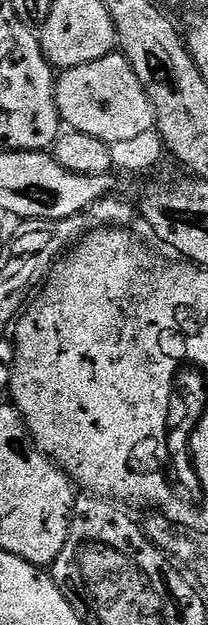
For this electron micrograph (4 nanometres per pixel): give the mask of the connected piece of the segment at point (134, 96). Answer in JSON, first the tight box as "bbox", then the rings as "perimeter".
{"bbox":[54,53,156,144],"perimeter":[[[121,53],[105,55],[100,57],[100,61],[92,61],[88,65],[65,68],[57,76],[54,84],[54,96],[58,106],[58,118],[69,130],[88,133],[88,137],[96,137],[108,144],[116,141],[128,141],[140,133],[153,131],[156,127],[152,101],[148,97],[144,85],[140,83],[140,77],[136,77],[132,65]]]}

